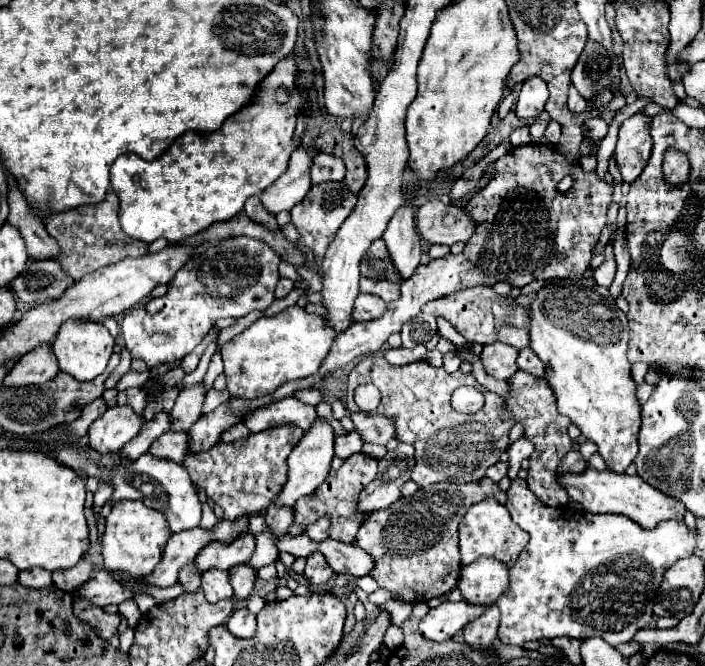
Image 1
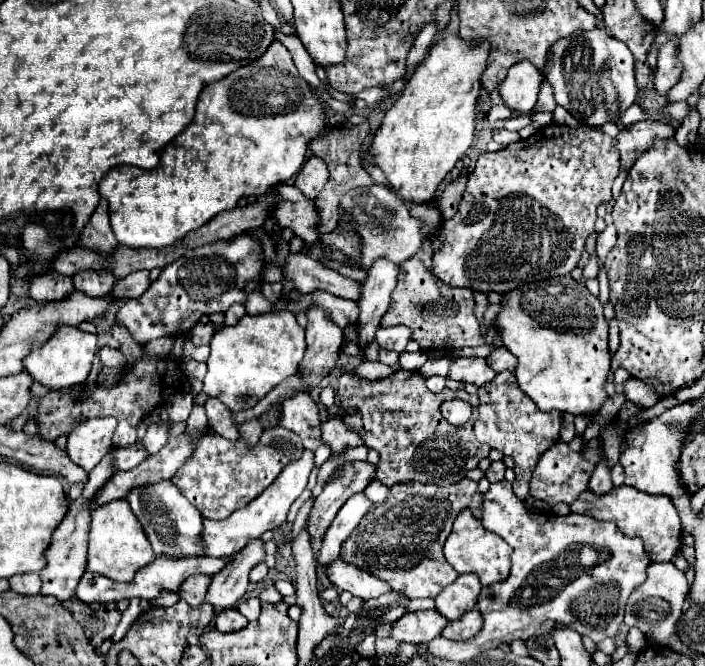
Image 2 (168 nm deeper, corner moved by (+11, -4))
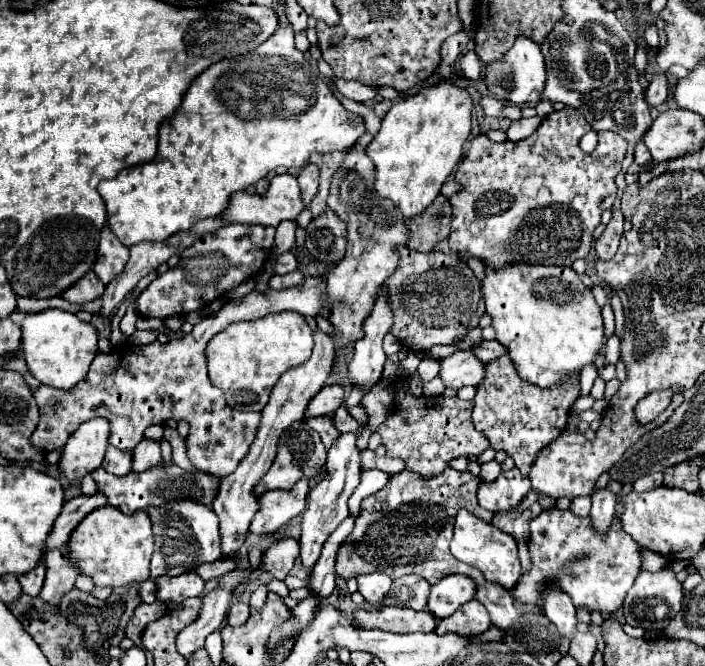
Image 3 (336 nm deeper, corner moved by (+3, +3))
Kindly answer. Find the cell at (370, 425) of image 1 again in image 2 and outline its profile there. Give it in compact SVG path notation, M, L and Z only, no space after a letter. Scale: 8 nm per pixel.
M330 417L326 423L322 423L322 441L330 445L332 451L344 451L364 445L362 435L348 427L342 417Z

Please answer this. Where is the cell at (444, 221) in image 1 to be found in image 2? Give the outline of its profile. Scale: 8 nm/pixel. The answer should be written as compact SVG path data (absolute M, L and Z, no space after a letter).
M372 185L364 193L348 191L344 199L340 199L340 215L352 215L356 223L356 233L362 237L362 267L370 269L374 259L388 257L394 263L402 263L416 255L416 251L424 245L424 221L410 215L404 199L388 191L386 187Z

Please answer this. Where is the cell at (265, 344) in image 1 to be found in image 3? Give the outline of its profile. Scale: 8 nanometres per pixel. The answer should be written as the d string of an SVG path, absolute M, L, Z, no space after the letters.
M298 312L268 314L258 320L228 326L206 346L206 366L212 386L224 392L226 402L240 412L260 412L280 376L304 364L312 354L312 330Z

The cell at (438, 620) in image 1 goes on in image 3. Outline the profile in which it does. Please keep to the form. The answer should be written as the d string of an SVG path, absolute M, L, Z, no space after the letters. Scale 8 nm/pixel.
M386 606L378 610L354 610L354 620L358 628L364 630L384 630L394 634L408 634L408 632L434 632L436 620L430 612L422 610L416 612L412 608L396 608Z

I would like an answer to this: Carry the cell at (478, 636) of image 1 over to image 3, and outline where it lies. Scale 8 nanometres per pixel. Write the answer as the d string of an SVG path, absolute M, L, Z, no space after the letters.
M470 600L464 606L460 606L452 616L440 620L436 624L436 634L448 634L454 632L458 636L476 636L490 628L490 616L488 610L478 602Z

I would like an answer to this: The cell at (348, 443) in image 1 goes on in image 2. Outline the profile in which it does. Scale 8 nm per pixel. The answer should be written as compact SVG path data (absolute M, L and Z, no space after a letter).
M308 393L286 399L278 411L280 411L278 425L294 431L302 439L304 447L314 451L322 445L318 405L310 399Z

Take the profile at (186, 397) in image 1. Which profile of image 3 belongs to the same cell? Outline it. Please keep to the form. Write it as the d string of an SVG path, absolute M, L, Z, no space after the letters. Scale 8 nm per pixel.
M144 438L132 450L132 472L144 472L160 464L160 442Z

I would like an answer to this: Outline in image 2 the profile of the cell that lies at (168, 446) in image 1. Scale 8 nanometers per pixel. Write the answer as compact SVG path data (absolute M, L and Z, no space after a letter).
M136 441L134 445L116 449L116 469L130 471L130 469L138 467L142 461L146 461L148 457L150 457L150 453L140 445L140 441Z

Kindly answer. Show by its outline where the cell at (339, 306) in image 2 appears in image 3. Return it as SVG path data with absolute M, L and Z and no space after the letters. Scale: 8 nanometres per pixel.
M306 276L304 288L250 292L242 298L226 302L218 312L202 318L192 332L178 340L160 344L158 340L146 346L120 344L108 354L98 352L86 378L70 390L58 390L40 384L34 390L34 398L40 408L40 424L32 434L32 442L44 452L60 450L70 434L90 418L106 418L110 422L108 444L120 450L132 450L144 438L144 430L152 424L166 424L170 420L188 422L188 458L194 468L214 474L228 476L236 470L236 464L248 454L248 448L260 426L260 412L236 412L228 408L224 394L214 388L206 374L204 348L212 336L222 332L226 326L240 320L256 320L262 316L294 310L302 316L318 316L320 308L328 306L326 284L322 278Z

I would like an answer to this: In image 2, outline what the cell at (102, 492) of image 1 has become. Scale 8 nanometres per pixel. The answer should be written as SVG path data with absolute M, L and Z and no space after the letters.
M110 451L90 473L88 473L88 481L84 485L84 491L78 499L70 501L70 511L64 517L64 521L60 523L60 527L54 531L52 535L52 543L46 551L46 559L48 565L40 571L40 579L42 579L42 593L44 595L52 595L60 601L66 601L70 597L74 597L76 587L80 583L82 573L86 571L86 547L88 547L88 529L90 529L90 521L92 521L92 505L96 495L100 493L100 489L112 479L112 475L116 473L114 469L114 453Z

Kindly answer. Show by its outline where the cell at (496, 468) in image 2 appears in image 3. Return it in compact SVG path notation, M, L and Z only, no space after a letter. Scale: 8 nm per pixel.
M490 460L490 462L486 462L486 464L482 464L482 468L480 468L480 480L482 482L490 482L490 480L494 480L496 476L500 476L500 472L502 472L502 468L500 468L500 464L496 462L496 460Z

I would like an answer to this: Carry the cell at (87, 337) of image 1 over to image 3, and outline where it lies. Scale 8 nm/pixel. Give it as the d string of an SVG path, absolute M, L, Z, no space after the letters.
M48 308L38 314L28 314L22 322L22 356L36 380L42 384L70 390L84 380L98 352L98 332L92 324L82 322L76 314Z

